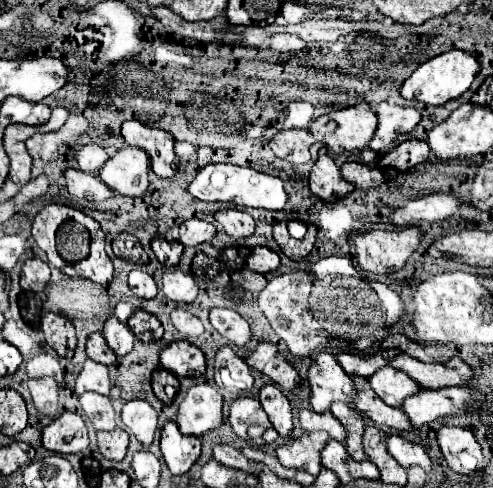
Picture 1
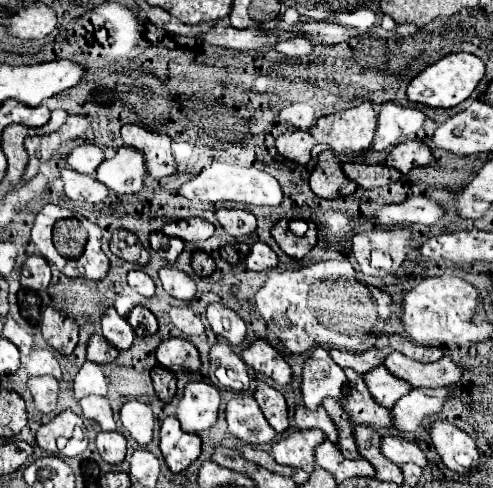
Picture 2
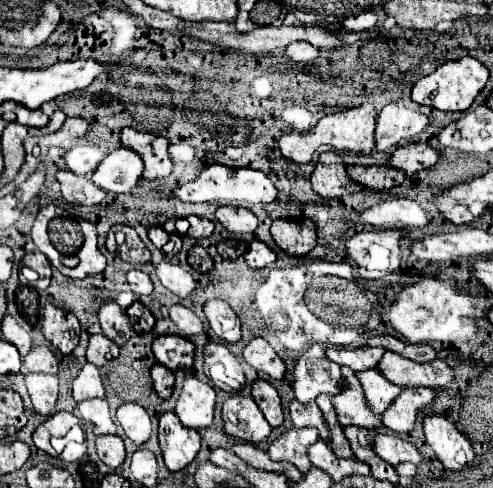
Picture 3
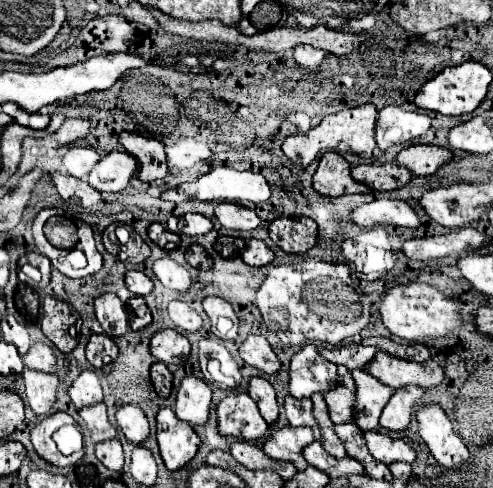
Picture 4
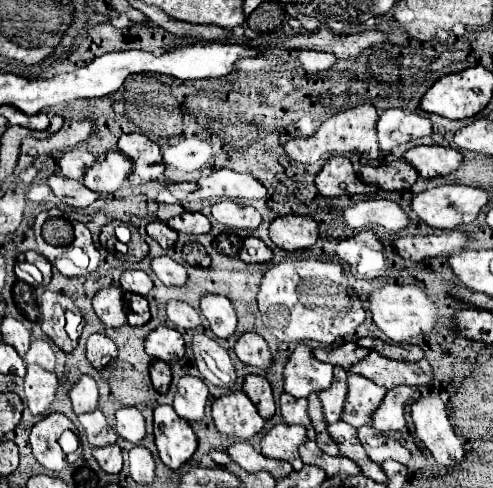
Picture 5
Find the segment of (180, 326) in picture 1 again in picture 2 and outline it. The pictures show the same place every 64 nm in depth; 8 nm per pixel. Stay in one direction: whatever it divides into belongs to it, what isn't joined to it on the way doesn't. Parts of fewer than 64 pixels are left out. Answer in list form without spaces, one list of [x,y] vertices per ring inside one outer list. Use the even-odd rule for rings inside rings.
[[[172,308],[170,310],[170,320],[186,336],[198,336],[198,334],[204,332],[202,320],[190,308]]]

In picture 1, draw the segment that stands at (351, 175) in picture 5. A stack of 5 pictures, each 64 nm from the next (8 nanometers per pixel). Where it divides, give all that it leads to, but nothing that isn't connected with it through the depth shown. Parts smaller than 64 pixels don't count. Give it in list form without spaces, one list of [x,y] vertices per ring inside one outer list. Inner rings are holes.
[[[324,154],[316,160],[310,172],[310,190],[314,196],[324,202],[336,202],[354,190],[354,184],[346,182],[340,174],[340,168],[330,154]]]

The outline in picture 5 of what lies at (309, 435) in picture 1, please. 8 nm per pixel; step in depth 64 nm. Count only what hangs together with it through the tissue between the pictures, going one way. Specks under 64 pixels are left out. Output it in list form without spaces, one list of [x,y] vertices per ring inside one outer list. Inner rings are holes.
[[[276,424],[272,430],[266,432],[262,438],[262,454],[268,458],[276,460],[286,460],[292,464],[294,470],[300,470],[304,462],[298,456],[298,446],[306,442],[306,430],[300,426],[290,426],[290,424]]]

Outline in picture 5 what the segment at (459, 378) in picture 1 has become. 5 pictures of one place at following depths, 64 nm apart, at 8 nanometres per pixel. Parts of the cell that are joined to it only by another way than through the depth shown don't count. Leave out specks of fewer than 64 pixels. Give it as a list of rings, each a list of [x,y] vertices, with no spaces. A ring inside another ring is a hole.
[[[370,352],[348,372],[360,374],[384,388],[394,388],[400,384],[406,384],[406,386],[432,384],[432,368],[424,358],[420,362],[398,362],[398,360],[388,360],[376,352]]]

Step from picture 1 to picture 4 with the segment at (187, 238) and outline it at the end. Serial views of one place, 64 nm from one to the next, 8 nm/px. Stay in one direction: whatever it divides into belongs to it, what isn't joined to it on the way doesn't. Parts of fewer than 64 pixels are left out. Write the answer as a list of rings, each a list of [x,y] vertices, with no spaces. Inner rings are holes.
[[[186,214],[186,216],[182,216],[182,222],[184,222],[182,232],[188,234],[188,236],[208,234],[213,228],[213,223],[202,214]]]

